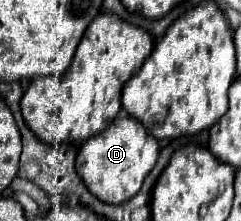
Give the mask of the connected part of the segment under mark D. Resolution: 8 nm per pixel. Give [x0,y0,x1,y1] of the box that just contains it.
[77,115,159,205]

